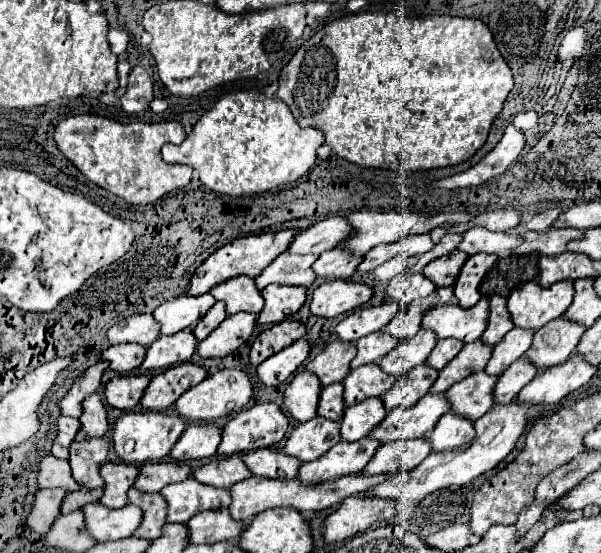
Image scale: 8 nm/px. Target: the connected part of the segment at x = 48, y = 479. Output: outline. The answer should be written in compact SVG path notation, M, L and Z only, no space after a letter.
M50 454L42 458L36 480L38 480L38 488L64 488L64 490L78 490L80 488L70 474L68 460L58 460Z

